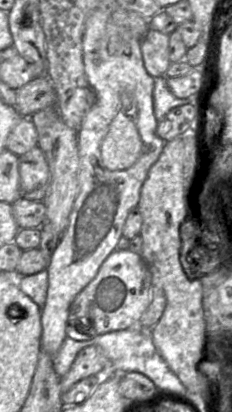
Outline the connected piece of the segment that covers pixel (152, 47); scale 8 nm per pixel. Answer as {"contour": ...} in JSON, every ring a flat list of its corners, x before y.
{"contour":[[148,29,141,40,141,53,147,73,153,78,163,76,170,65,169,35]]}

